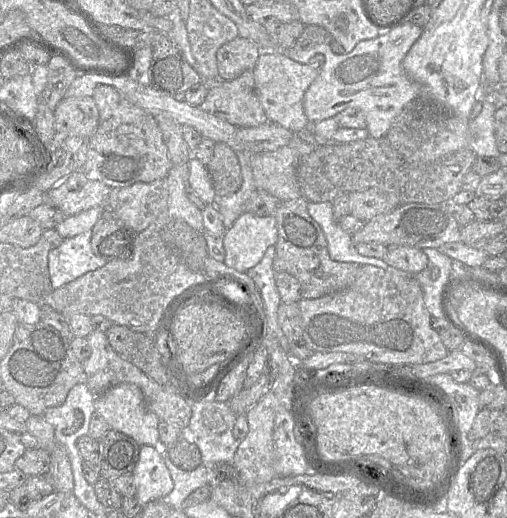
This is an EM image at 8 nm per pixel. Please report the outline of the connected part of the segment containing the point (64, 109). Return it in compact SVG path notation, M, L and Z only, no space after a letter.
M91 96L64 97L53 115L54 127L59 137L90 138L99 123L98 107Z

